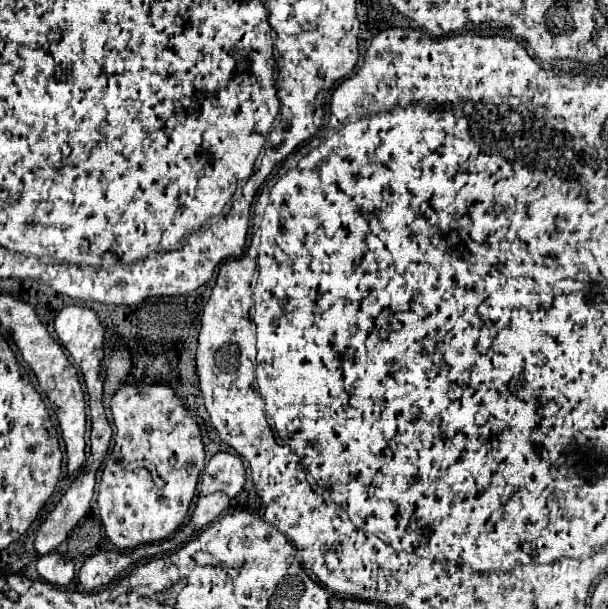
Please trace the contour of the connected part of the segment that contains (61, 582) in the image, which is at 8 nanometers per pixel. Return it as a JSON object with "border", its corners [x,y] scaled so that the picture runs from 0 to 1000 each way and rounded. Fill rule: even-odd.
{"border":[[[81,906],[74,913],[64,913],[64,920],[61,920],[61,939],[64,939],[64,946],[74,956],[81,956],[87,962],[104,962],[104,966],[110,959],[117,959],[120,946],[123,946],[120,923],[107,920],[94,906]]]}

